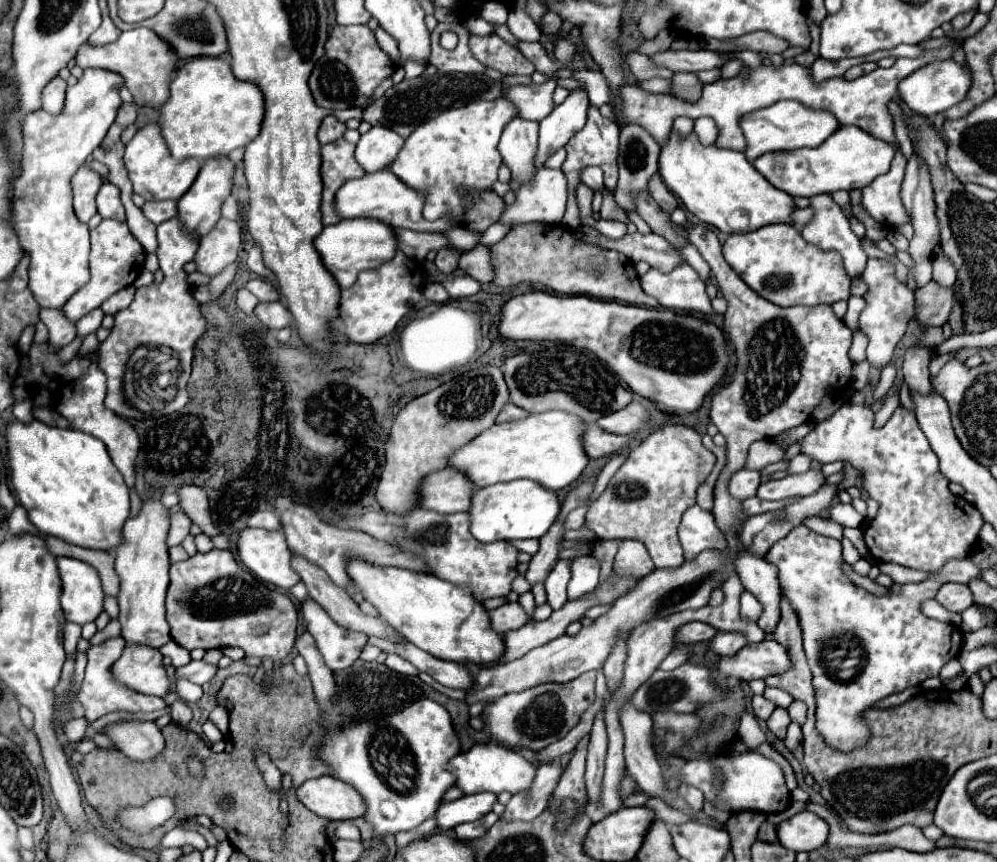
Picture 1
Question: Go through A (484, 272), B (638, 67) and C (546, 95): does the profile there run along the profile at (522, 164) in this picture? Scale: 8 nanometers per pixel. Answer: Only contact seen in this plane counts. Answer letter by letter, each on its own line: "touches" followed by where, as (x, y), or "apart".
A: apart
B: apart
C: touches (527, 119)

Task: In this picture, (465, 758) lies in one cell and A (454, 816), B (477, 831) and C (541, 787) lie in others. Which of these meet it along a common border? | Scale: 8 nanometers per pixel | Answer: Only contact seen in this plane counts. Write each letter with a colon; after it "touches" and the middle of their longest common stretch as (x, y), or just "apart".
A: touches (481, 792)
B: apart
C: touches (531, 784)

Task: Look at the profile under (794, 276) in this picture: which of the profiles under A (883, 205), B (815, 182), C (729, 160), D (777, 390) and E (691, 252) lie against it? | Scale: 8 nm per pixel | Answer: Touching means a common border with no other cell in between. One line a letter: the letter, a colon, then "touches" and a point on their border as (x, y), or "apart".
A: apart
B: apart
C: touches (760, 226)
D: touches (760, 294)
E: apart

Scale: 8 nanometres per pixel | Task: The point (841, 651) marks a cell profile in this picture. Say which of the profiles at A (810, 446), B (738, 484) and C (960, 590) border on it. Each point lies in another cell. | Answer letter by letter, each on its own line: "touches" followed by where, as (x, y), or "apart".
A: touches (951, 560)
B: apart
C: touches (949, 582)

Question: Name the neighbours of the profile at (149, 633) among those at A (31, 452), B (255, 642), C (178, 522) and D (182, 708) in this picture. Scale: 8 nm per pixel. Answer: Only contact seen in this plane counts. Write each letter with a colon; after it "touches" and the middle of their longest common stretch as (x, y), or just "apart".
A: touches (121, 535)
B: touches (165, 603)
C: touches (168, 528)
D: apart

